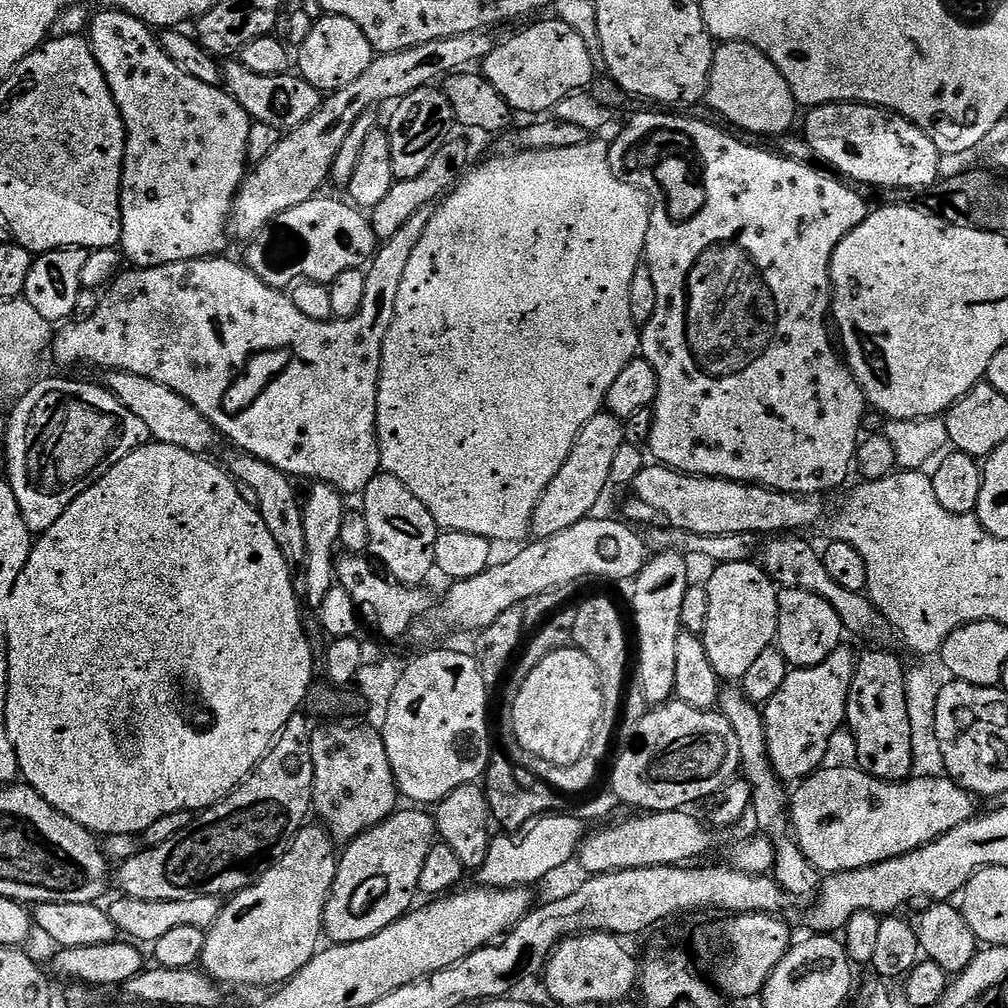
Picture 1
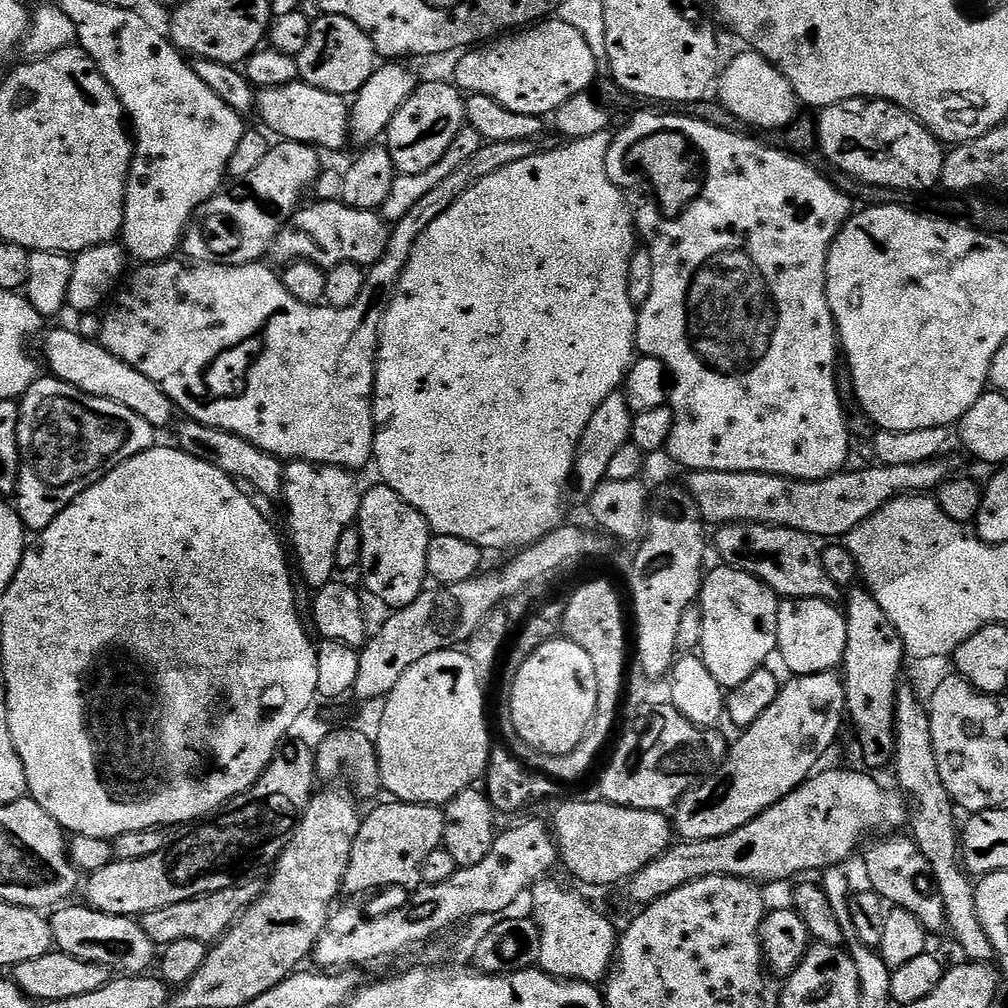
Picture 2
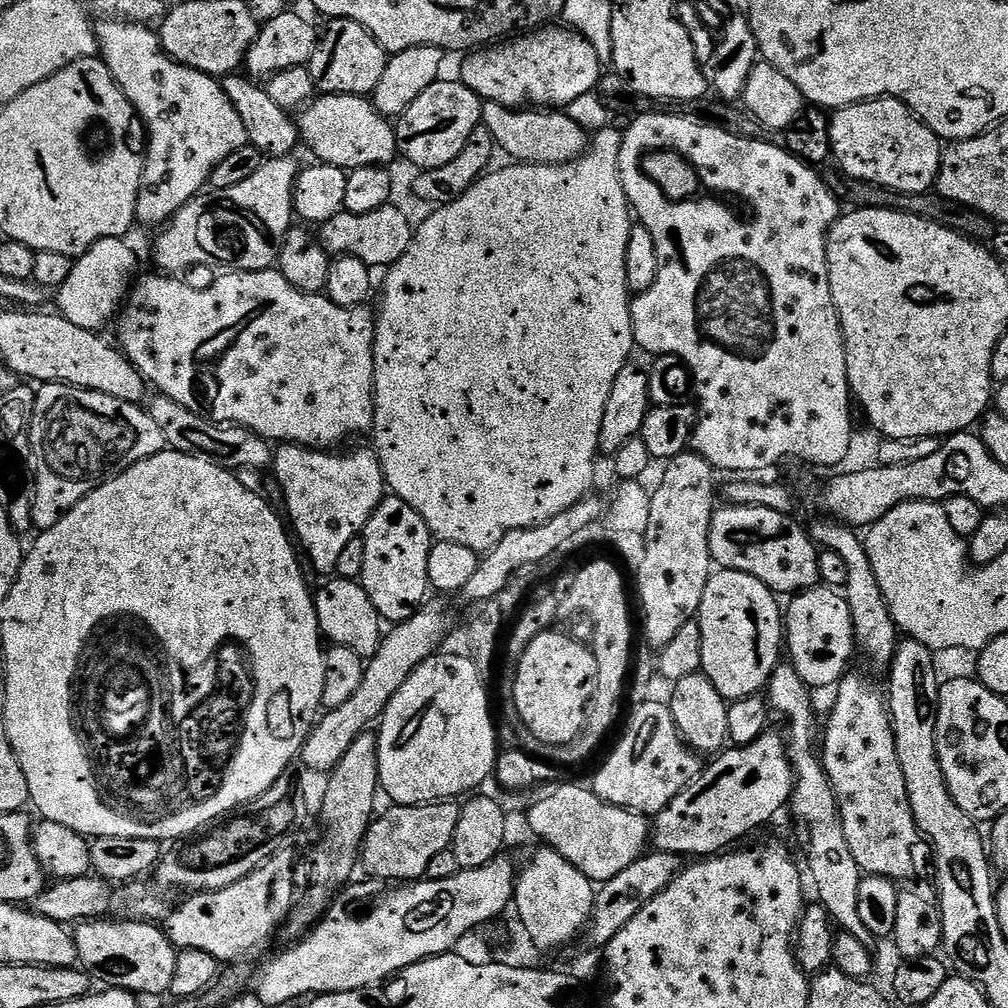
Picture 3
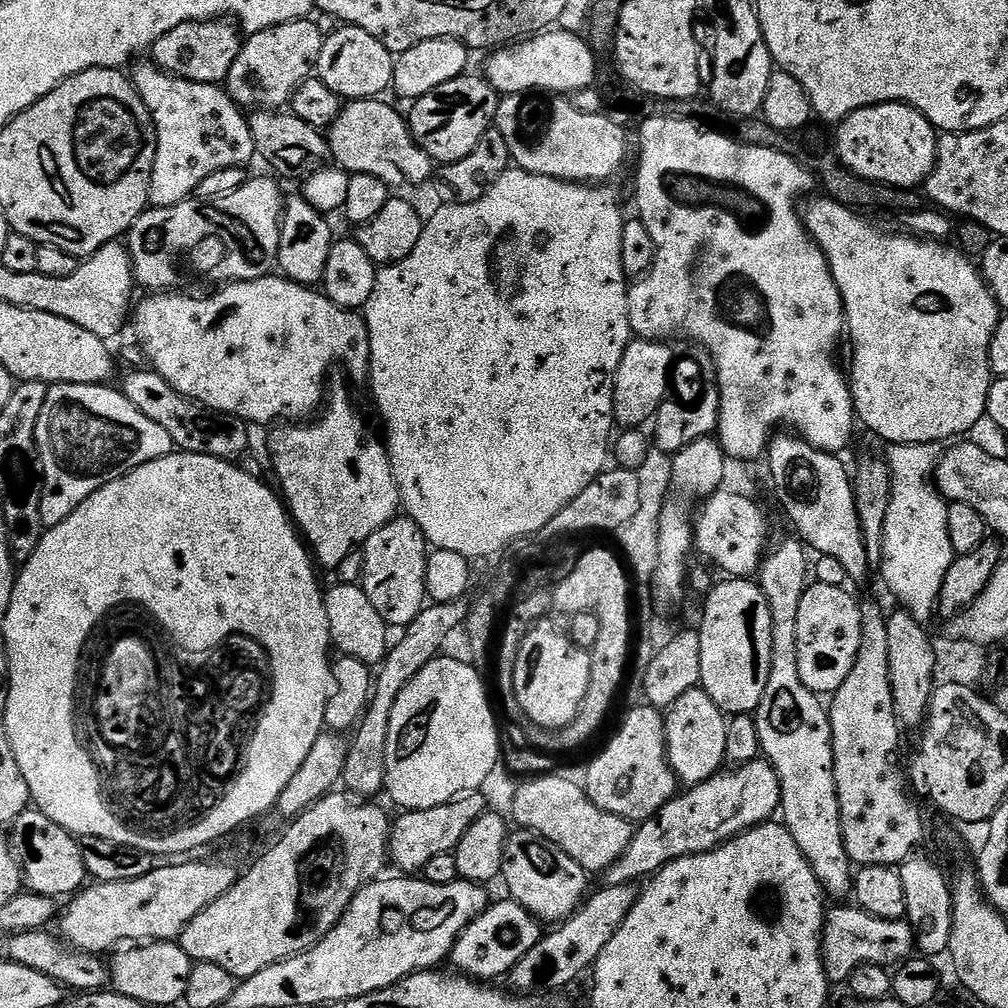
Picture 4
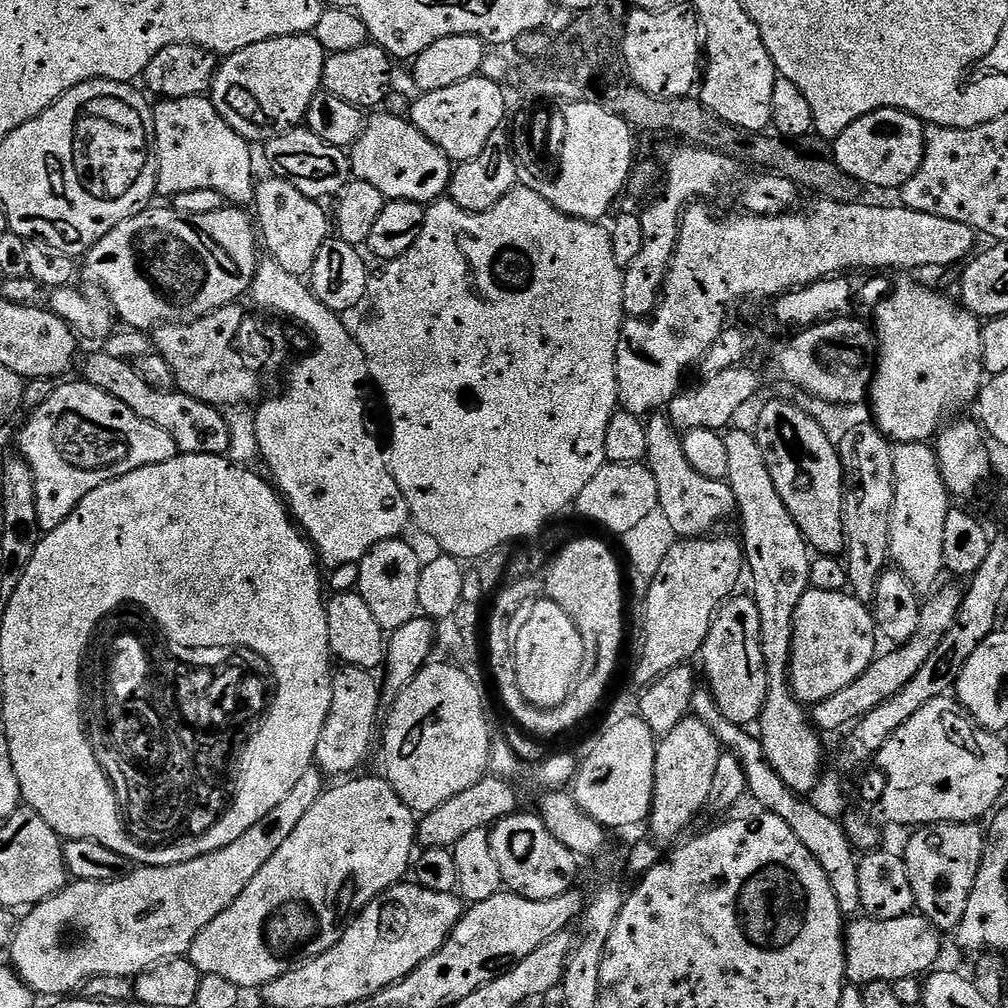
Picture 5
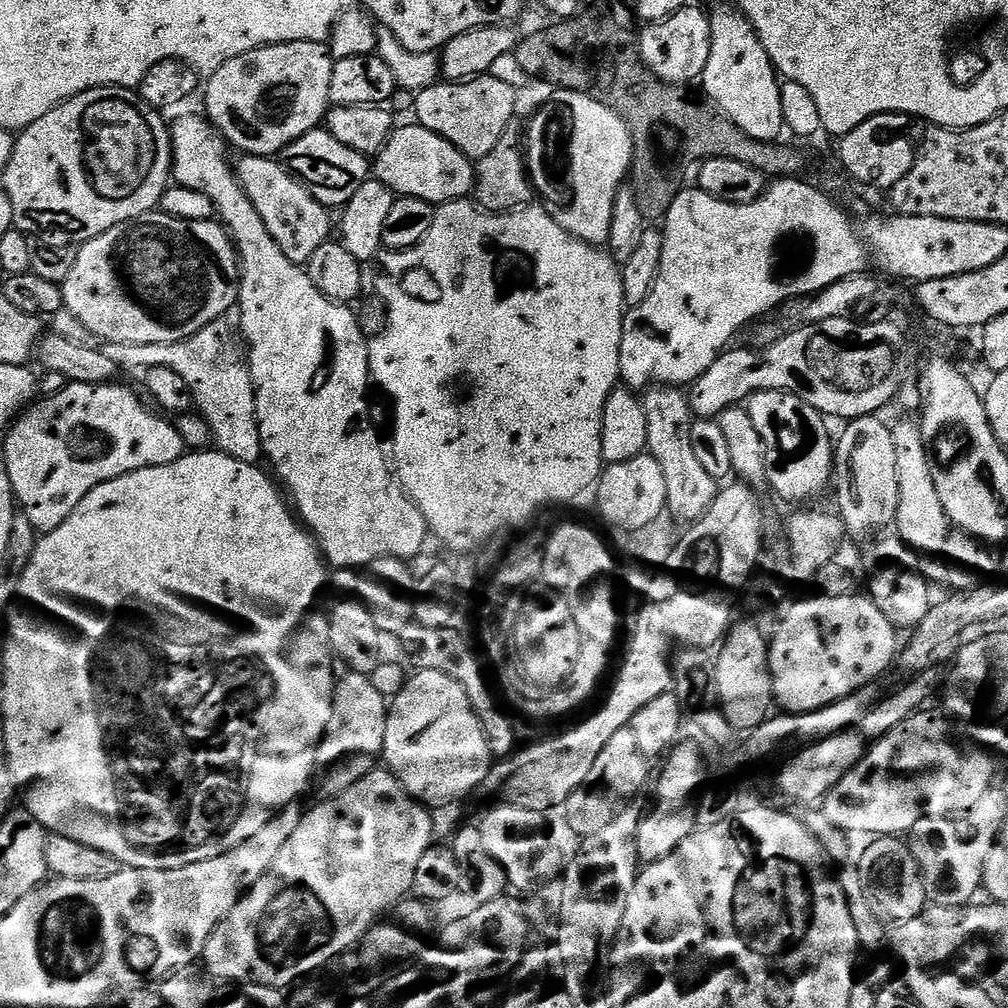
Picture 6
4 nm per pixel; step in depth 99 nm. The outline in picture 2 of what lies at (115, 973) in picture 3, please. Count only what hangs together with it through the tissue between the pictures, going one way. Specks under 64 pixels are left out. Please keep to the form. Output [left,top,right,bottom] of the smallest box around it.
[50,904,158,975]

